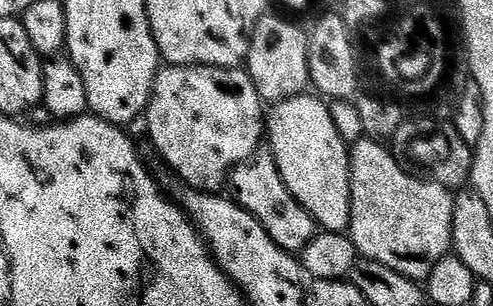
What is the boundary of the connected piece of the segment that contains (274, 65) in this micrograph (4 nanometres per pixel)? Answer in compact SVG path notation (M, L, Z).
M260 18L253 29L253 39L249 42L247 73L262 103L276 104L304 95L310 85L309 40L306 31L301 31L295 23L285 18Z

